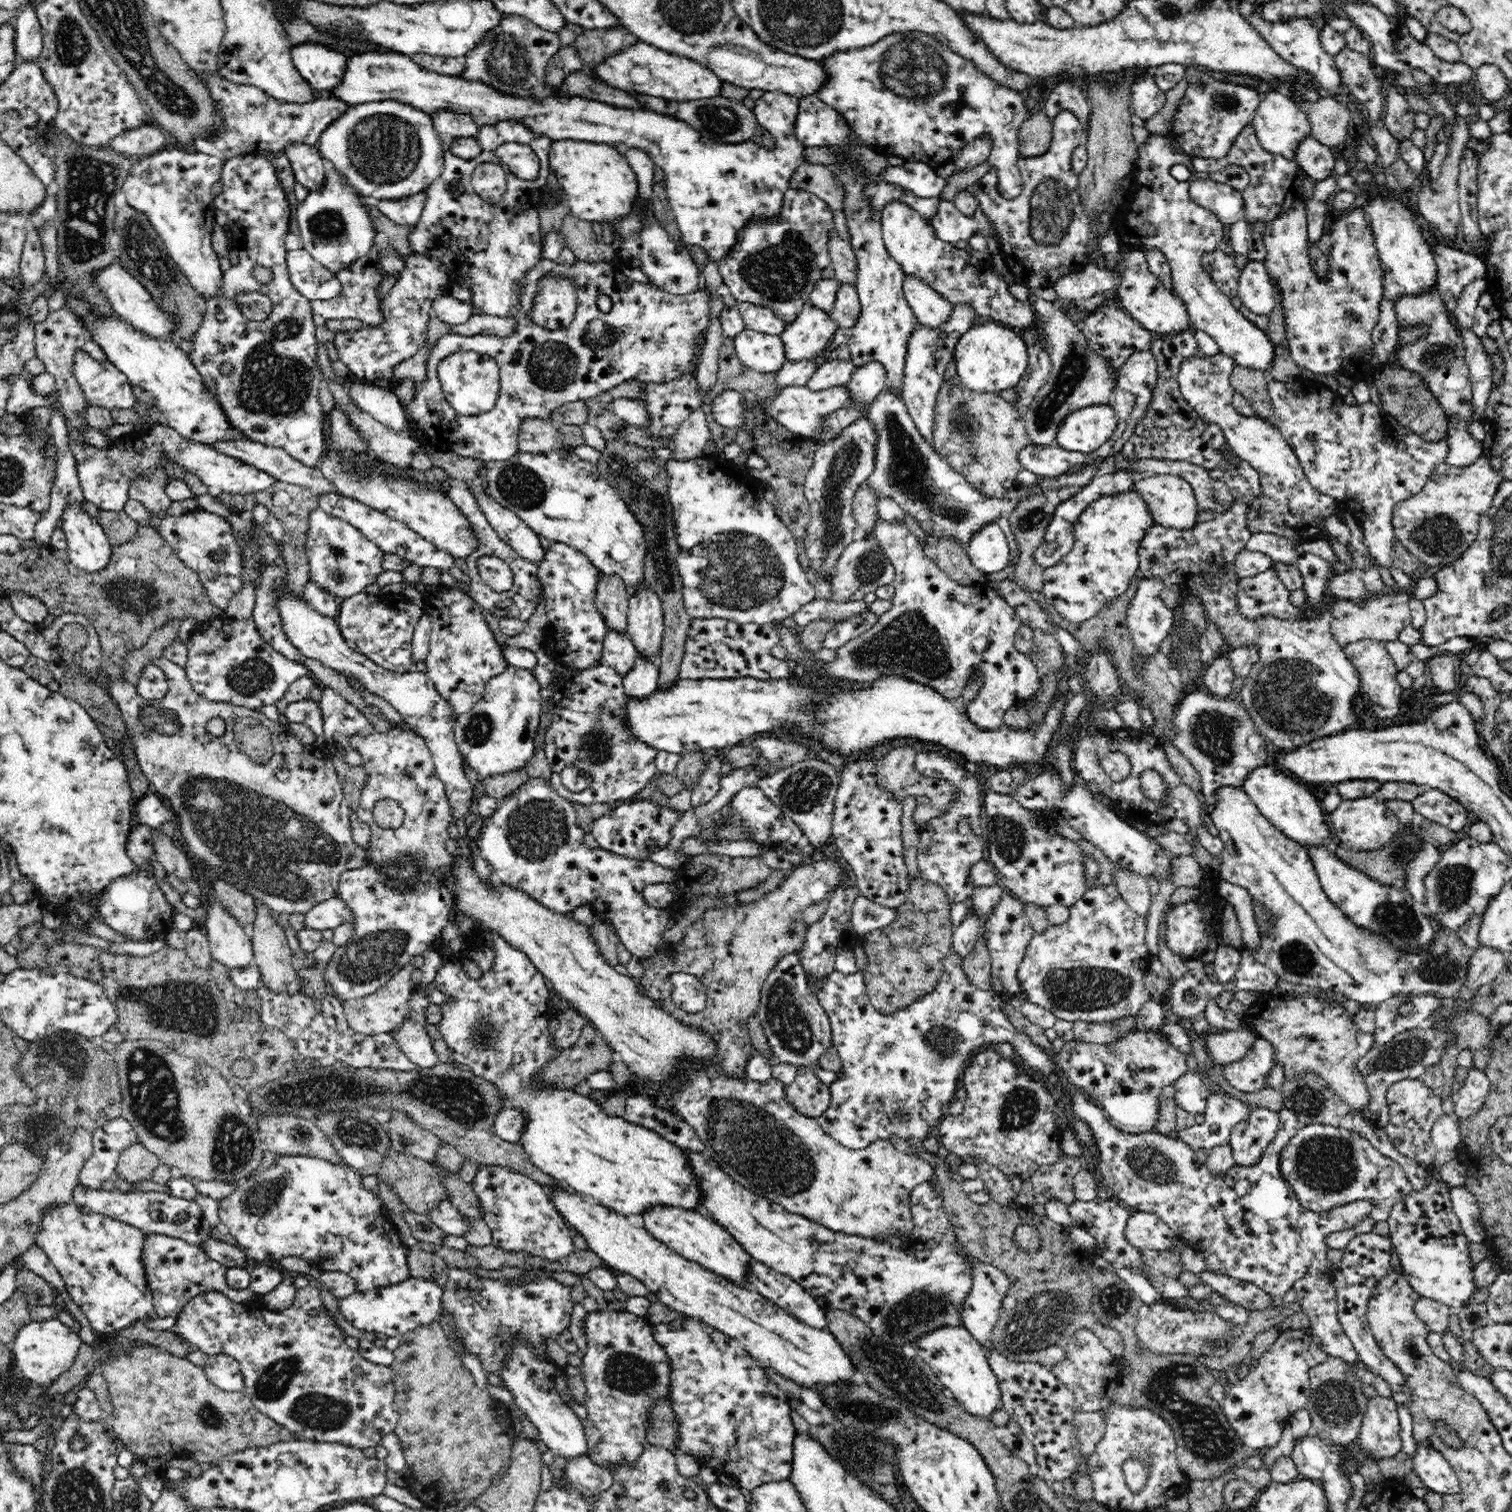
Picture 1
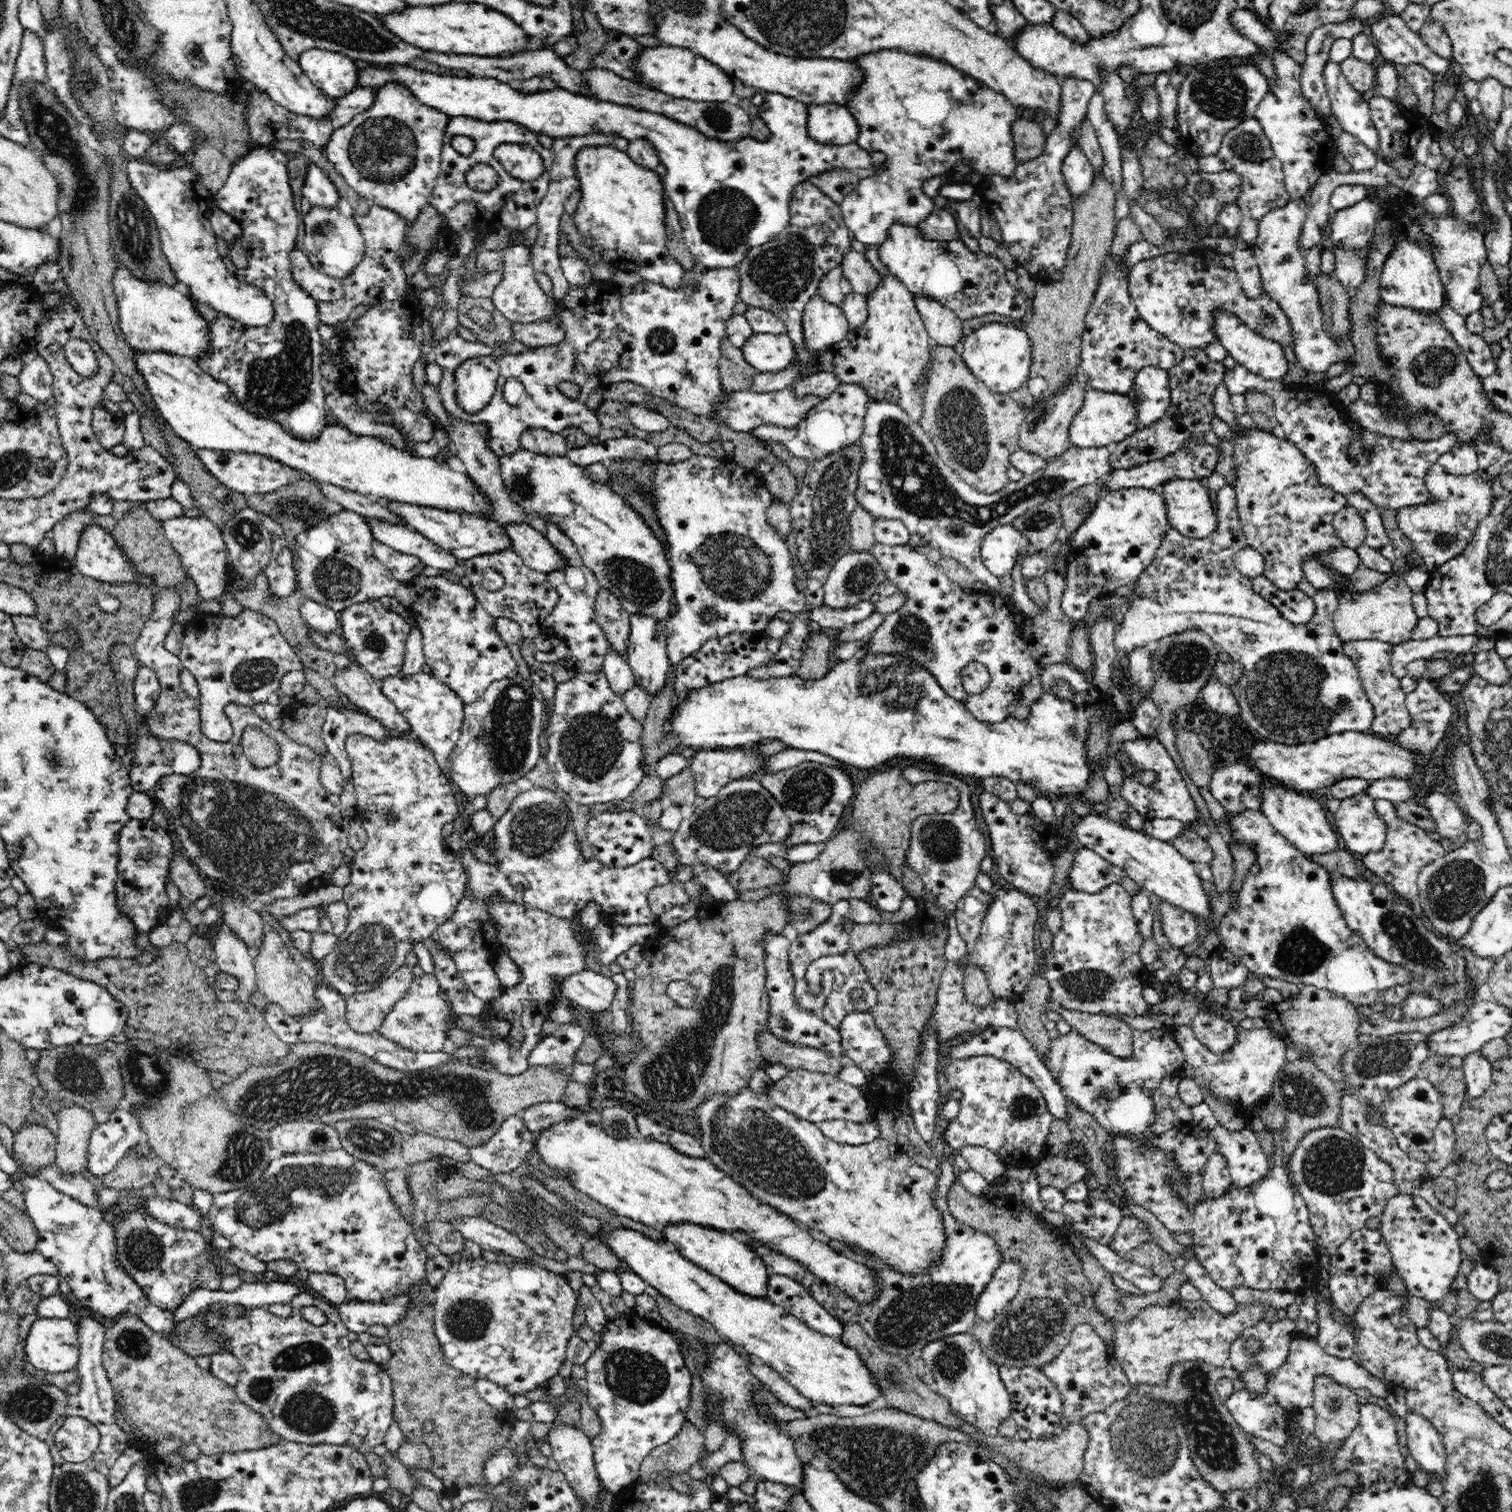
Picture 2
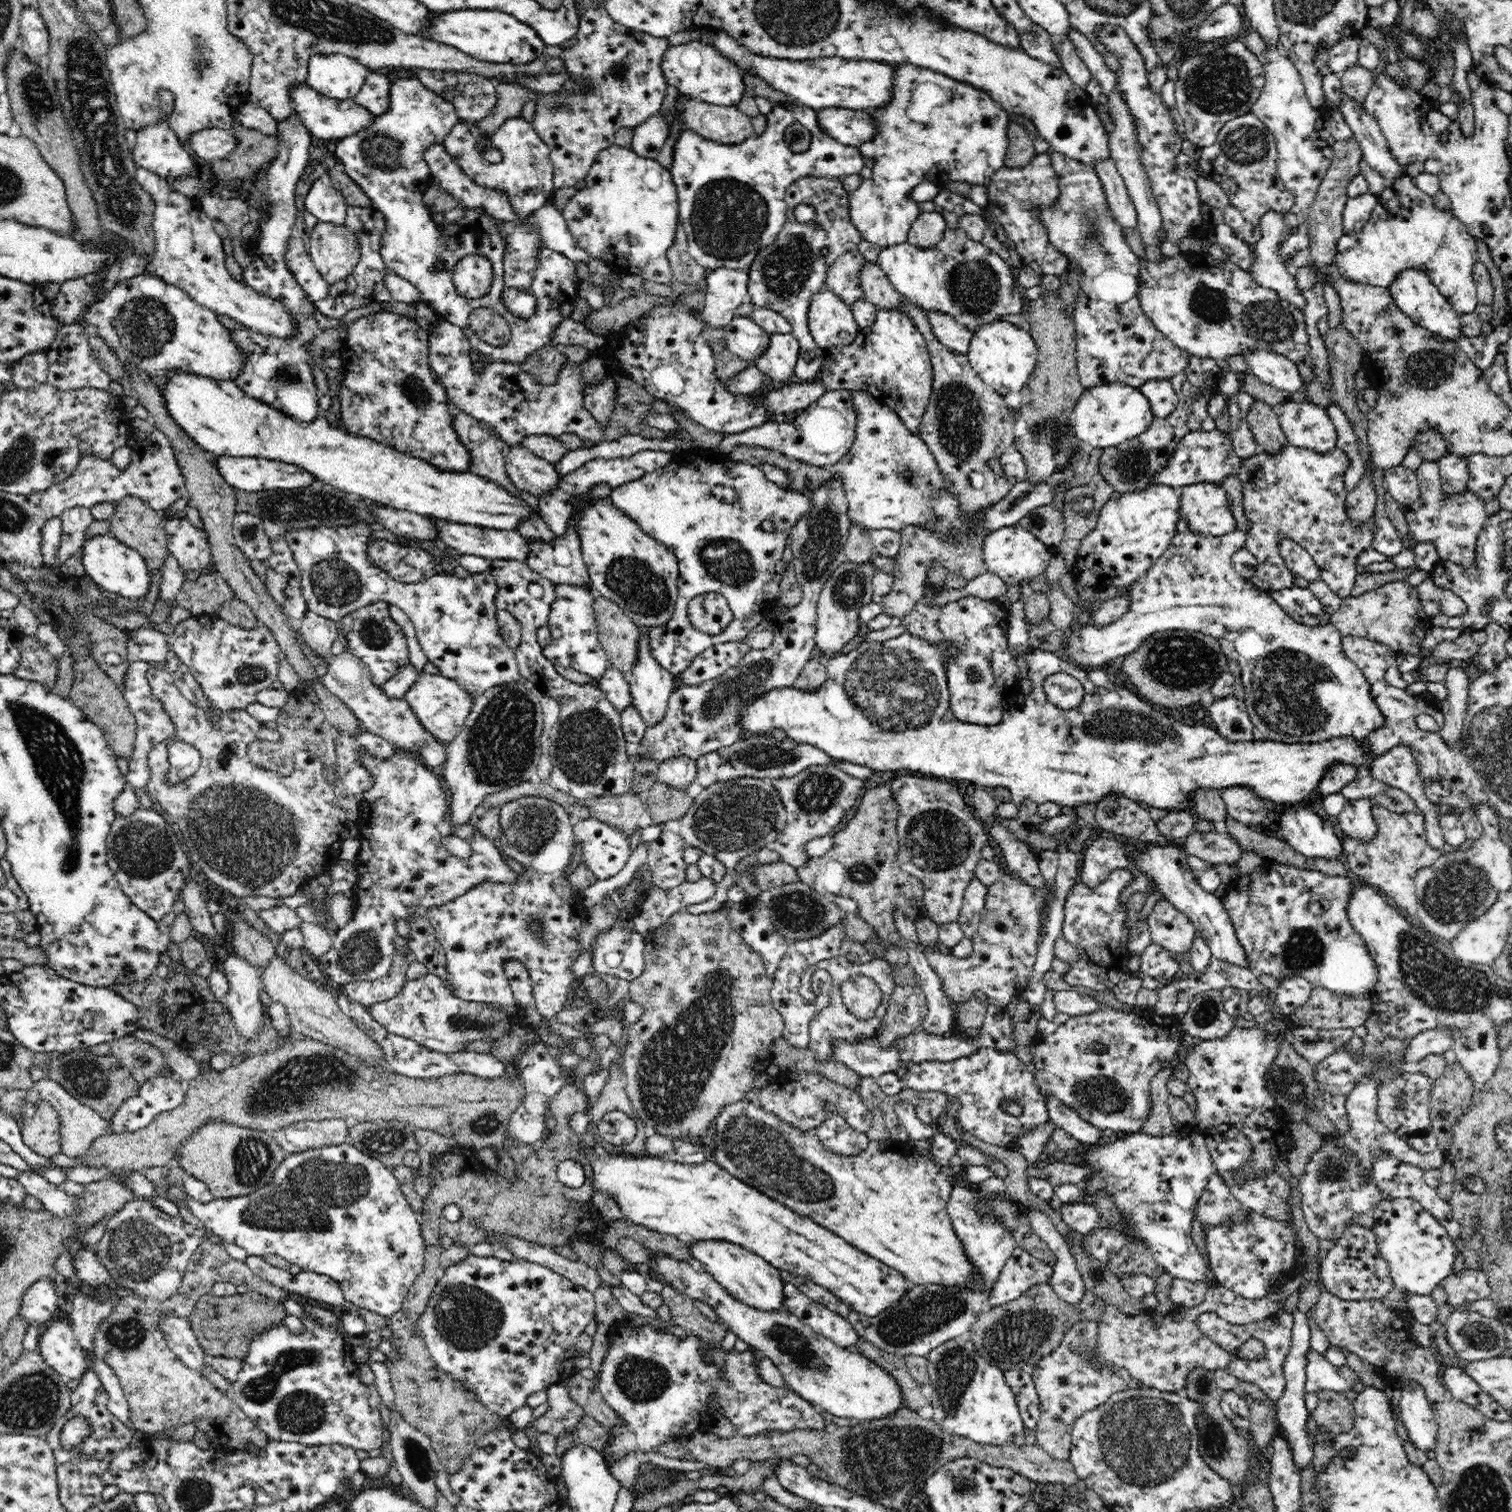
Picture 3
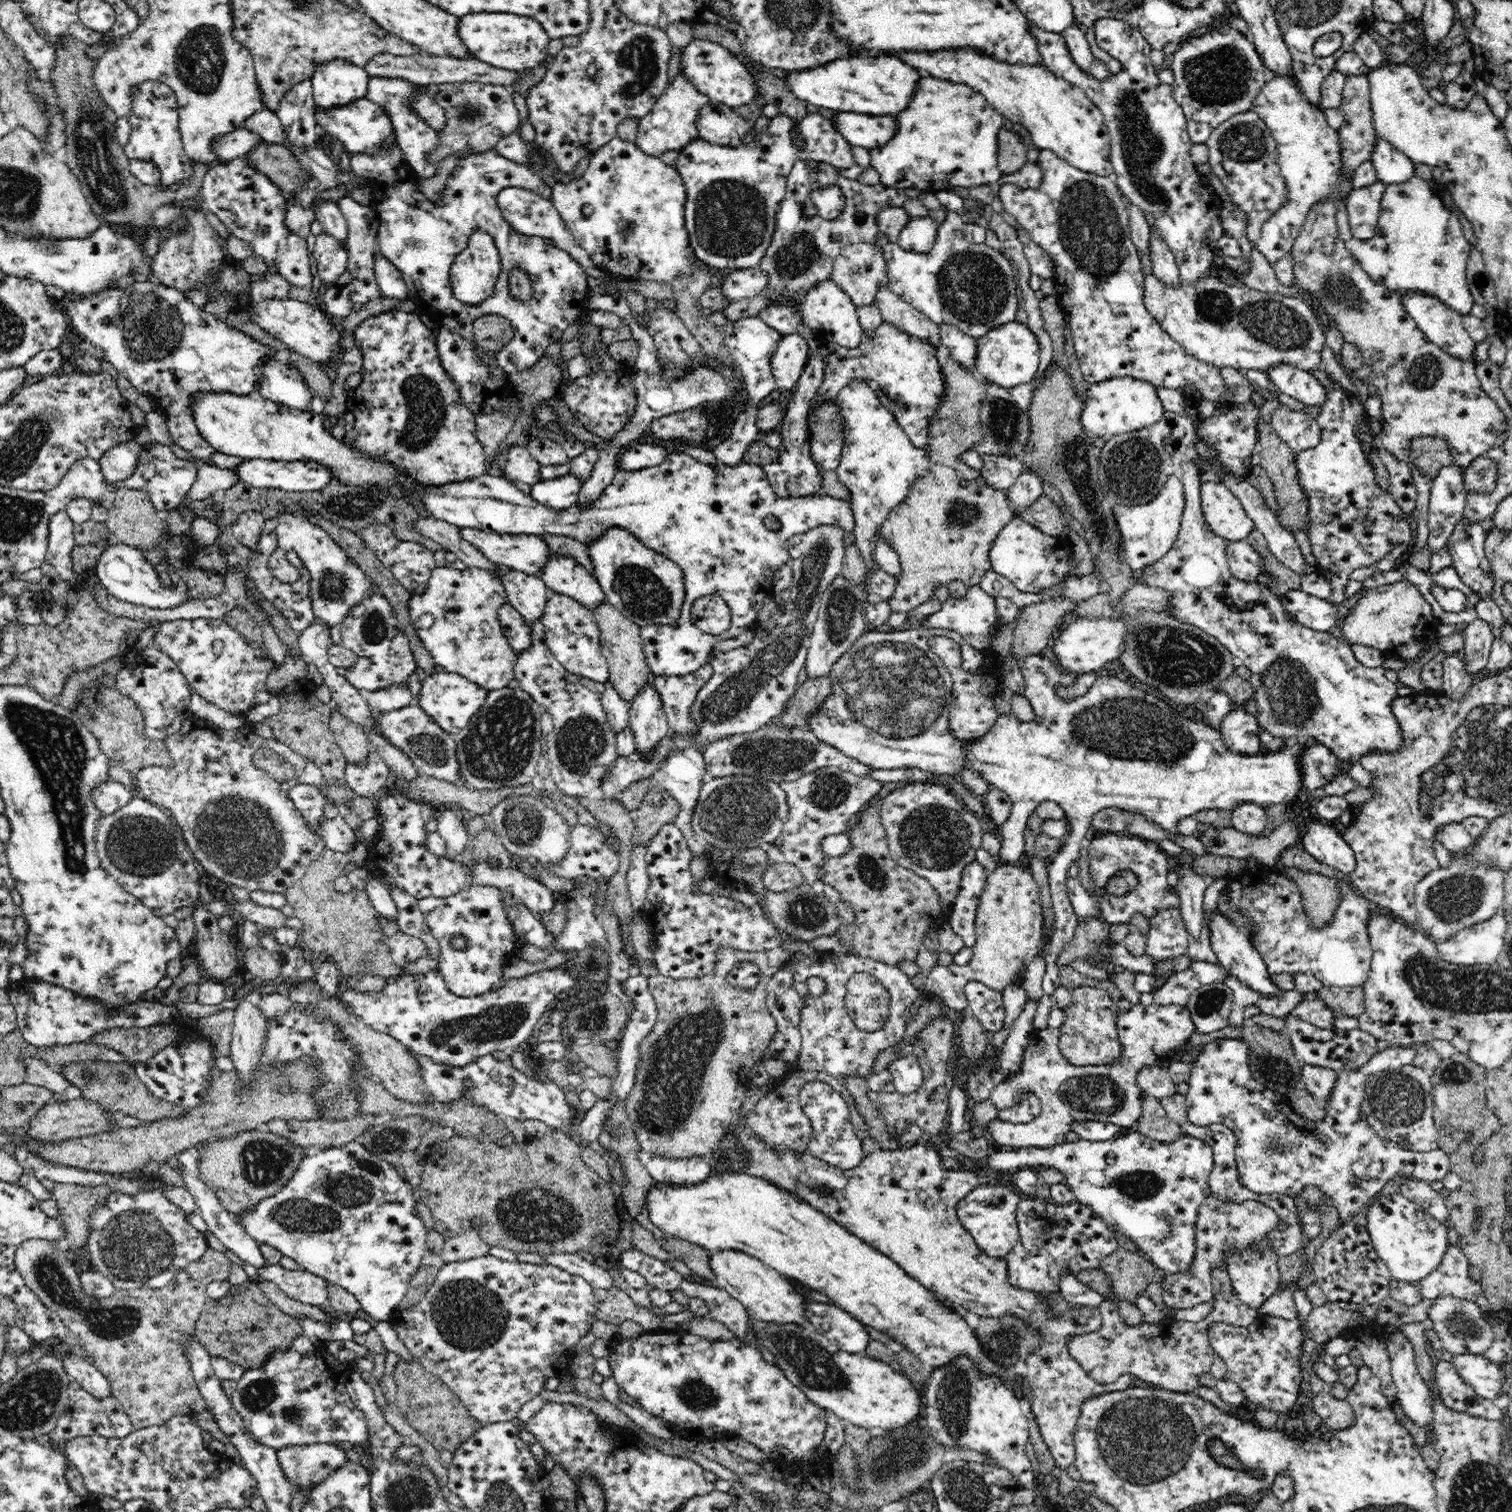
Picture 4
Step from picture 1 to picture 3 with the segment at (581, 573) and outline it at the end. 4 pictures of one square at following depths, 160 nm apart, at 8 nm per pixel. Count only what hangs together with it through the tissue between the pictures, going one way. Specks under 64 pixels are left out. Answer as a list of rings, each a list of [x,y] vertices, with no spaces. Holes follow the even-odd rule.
[[[646,450],[636,452],[630,458],[614,458],[610,460],[594,458],[594,460],[586,462],[580,468],[561,477],[553,488],[548,489],[538,497],[539,517],[550,527],[550,530],[557,538],[560,538],[560,536],[566,534],[566,526],[568,526],[568,520],[573,512],[574,500],[578,496],[584,495],[594,484],[607,484],[611,489],[616,488],[617,485],[636,480],[638,477],[644,476],[645,473],[652,472],[653,469],[668,464],[674,453]],[[557,584],[555,593],[547,623],[552,634],[552,642],[543,649],[543,655],[554,665],[573,668],[594,680],[599,680],[607,672],[610,663],[599,642],[598,623],[593,608],[595,596],[592,588],[584,585]]]

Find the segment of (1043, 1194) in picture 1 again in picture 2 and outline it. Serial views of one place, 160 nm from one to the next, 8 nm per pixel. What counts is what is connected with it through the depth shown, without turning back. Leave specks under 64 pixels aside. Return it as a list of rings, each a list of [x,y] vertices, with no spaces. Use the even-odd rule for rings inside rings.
[[[1062,1154],[1049,1155],[1033,1169],[1033,1172],[1041,1188],[1054,1186],[1061,1191],[1079,1180],[1091,1179],[1090,1171],[1084,1164],[1069,1160]]]

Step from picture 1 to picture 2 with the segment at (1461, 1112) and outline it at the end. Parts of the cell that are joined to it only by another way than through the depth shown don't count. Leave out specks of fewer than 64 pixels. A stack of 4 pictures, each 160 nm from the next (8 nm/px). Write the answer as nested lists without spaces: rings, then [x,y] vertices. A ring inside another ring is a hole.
[[[1477,1051],[1463,1058],[1462,1069],[1465,1076],[1467,1099],[1479,1099],[1492,1084],[1491,1062]]]

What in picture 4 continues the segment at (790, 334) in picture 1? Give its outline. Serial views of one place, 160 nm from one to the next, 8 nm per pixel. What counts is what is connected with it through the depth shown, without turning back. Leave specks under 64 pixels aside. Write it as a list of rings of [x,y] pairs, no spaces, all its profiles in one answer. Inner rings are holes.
[[[831,278],[813,285],[802,297],[800,309],[802,318],[806,322],[805,326],[819,342],[832,341],[846,348],[856,348],[860,344],[865,330],[859,323],[857,306]]]

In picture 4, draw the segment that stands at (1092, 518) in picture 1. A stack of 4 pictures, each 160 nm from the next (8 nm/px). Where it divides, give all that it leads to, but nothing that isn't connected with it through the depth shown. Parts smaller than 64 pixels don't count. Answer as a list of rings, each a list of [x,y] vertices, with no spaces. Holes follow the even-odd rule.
[[[1170,475],[1164,483],[1163,490],[1150,503],[1140,506],[1113,505],[1113,515],[1124,540],[1122,557],[1134,572],[1138,574],[1144,567],[1148,568],[1174,546],[1180,532],[1184,507],[1185,494],[1180,475]]]

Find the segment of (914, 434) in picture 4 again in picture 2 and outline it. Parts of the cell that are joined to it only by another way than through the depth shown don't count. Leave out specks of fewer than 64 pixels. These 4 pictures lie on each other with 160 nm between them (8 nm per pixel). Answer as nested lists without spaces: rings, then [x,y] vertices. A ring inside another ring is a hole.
[[[879,245],[865,246],[863,256],[880,275],[876,288],[866,295],[867,319],[862,326],[852,328],[845,339],[819,353],[824,372],[832,372],[840,382],[864,387],[874,401],[898,404],[918,422],[923,414],[925,387],[920,384],[930,361],[932,340],[916,308],[913,294],[885,269],[878,254]]]

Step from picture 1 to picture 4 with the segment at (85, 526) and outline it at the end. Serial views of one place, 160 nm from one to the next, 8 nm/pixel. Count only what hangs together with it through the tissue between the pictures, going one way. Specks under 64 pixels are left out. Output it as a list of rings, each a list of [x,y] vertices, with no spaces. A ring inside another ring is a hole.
[[[112,541],[99,554],[98,562],[95,564],[96,574],[104,585],[104,590],[115,596],[117,600],[144,606],[154,611],[167,611],[170,608],[178,608],[183,604],[190,603],[190,588],[179,583],[178,586],[164,587],[156,574],[155,567],[150,565],[144,554],[136,547]]]

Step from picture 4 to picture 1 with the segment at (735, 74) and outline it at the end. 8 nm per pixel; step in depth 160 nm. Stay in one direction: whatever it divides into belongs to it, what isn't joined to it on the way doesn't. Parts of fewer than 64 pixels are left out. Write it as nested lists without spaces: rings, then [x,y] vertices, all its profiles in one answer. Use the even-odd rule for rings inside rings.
[[[642,41],[618,54],[607,56],[599,65],[591,66],[590,71],[593,76],[598,76],[612,88],[664,100],[691,101],[712,98],[720,95],[724,83],[712,69],[699,61],[678,53],[666,52]]]

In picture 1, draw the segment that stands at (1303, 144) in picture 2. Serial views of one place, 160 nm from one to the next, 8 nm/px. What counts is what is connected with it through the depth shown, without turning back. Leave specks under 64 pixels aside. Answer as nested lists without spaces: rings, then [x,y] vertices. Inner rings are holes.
[[[1274,89],[1266,93],[1261,99],[1251,124],[1254,126],[1258,141],[1264,149],[1294,164],[1296,164],[1298,143],[1302,142],[1306,136],[1312,136],[1312,125],[1310,125],[1307,114],[1299,109],[1298,104],[1292,98],[1282,95]]]

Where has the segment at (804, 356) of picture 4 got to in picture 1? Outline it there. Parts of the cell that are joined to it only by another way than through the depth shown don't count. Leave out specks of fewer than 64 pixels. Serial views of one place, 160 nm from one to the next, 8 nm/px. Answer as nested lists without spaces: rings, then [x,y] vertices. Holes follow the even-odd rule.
[[[744,329],[733,338],[733,342],[741,363],[755,371],[776,373],[787,360],[780,335]]]

